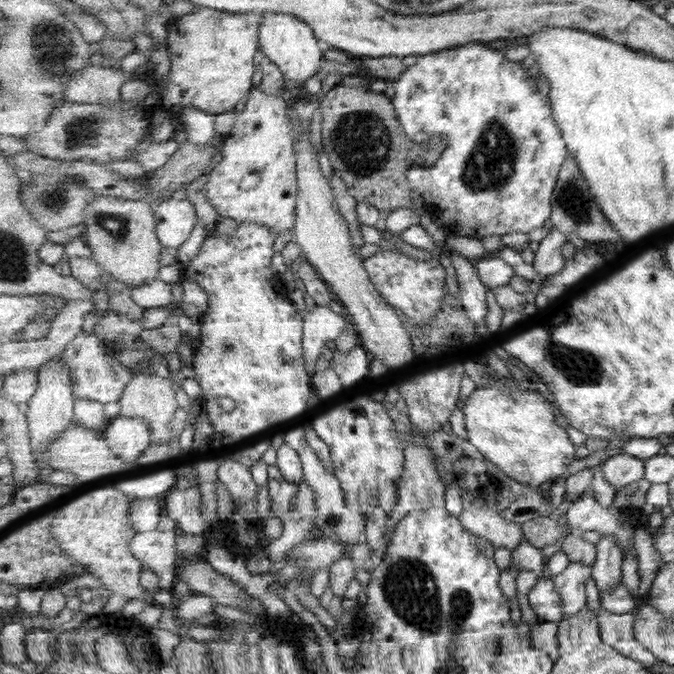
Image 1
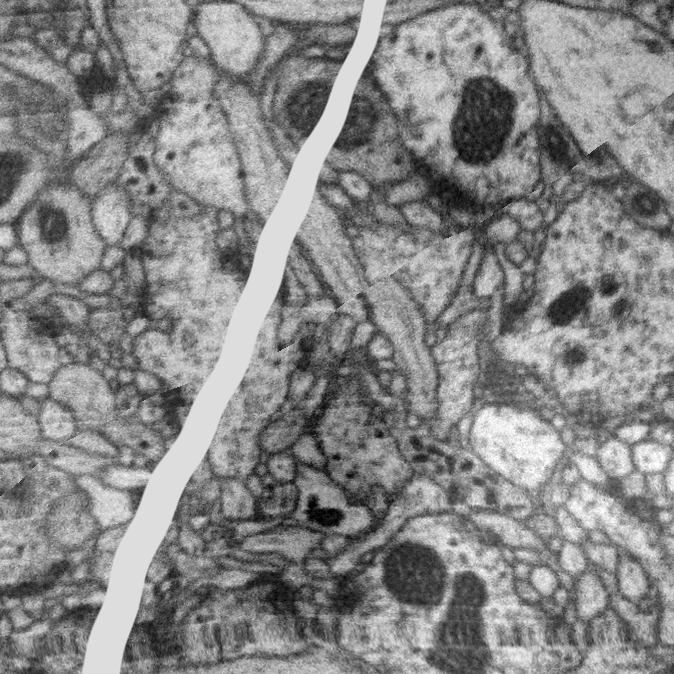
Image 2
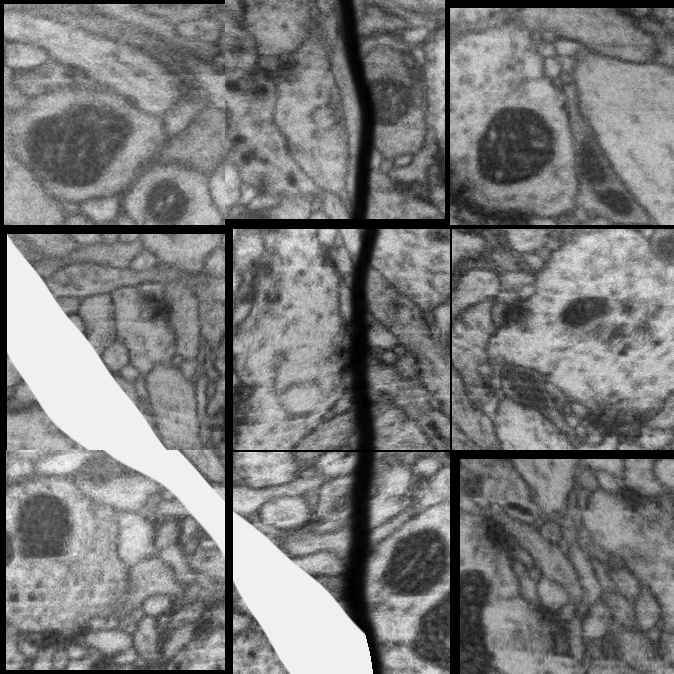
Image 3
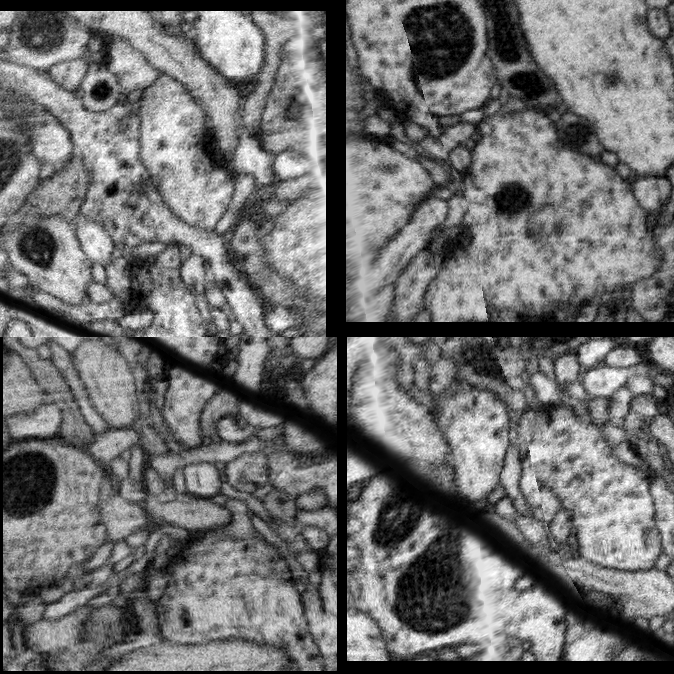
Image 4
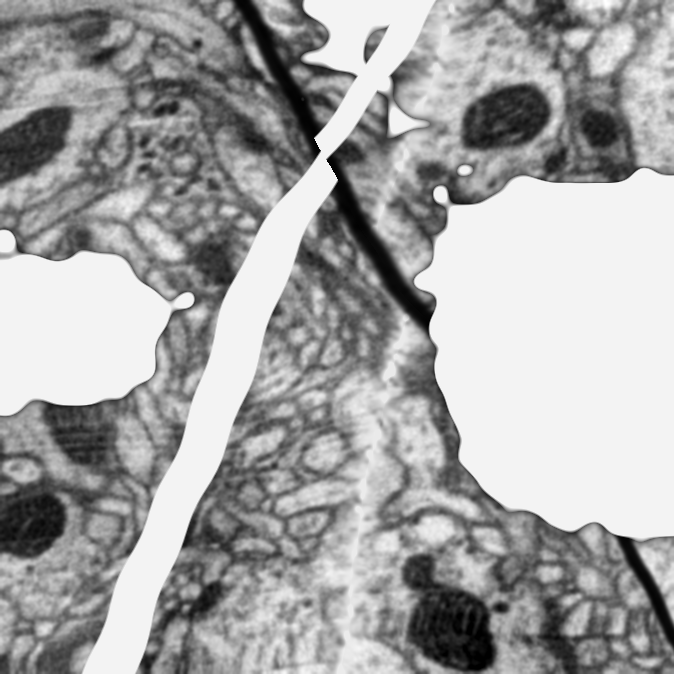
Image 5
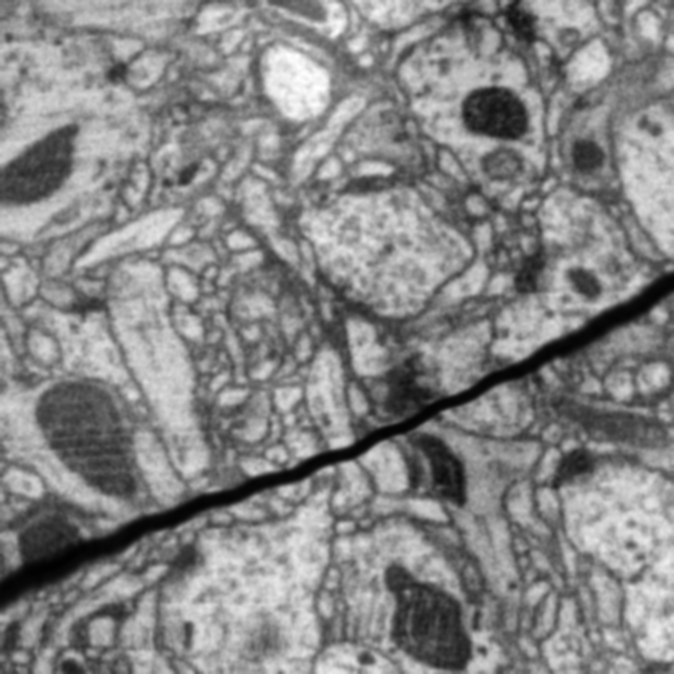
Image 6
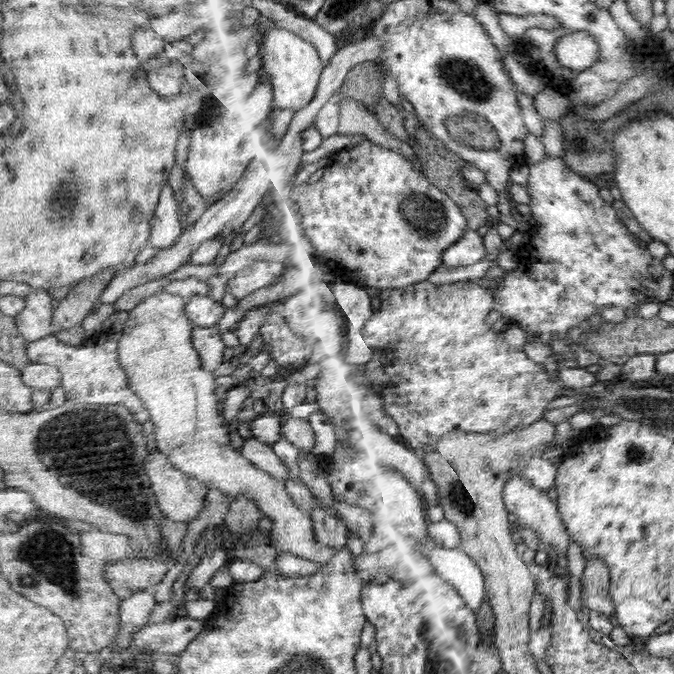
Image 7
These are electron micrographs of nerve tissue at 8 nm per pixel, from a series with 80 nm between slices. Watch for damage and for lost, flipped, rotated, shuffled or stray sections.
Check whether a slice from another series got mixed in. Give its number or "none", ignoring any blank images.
none

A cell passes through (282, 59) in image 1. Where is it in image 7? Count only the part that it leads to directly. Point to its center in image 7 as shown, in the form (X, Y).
(295, 69)

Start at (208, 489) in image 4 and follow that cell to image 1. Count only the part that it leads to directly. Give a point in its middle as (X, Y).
(240, 479)

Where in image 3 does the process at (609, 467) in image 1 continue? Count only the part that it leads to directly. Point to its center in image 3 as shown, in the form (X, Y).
(640, 468)

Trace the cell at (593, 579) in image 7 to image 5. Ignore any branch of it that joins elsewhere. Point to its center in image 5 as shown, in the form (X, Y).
(635, 587)

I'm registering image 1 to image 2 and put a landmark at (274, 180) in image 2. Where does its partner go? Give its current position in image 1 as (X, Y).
(322, 217)

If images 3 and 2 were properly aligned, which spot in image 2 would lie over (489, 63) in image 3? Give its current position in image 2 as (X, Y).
(446, 36)

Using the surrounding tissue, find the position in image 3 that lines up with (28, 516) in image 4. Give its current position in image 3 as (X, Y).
(52, 567)

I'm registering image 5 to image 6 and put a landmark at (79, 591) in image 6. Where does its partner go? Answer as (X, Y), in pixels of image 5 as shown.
(68, 623)

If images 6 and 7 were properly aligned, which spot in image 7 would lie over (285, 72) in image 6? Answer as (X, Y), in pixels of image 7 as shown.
(276, 48)

